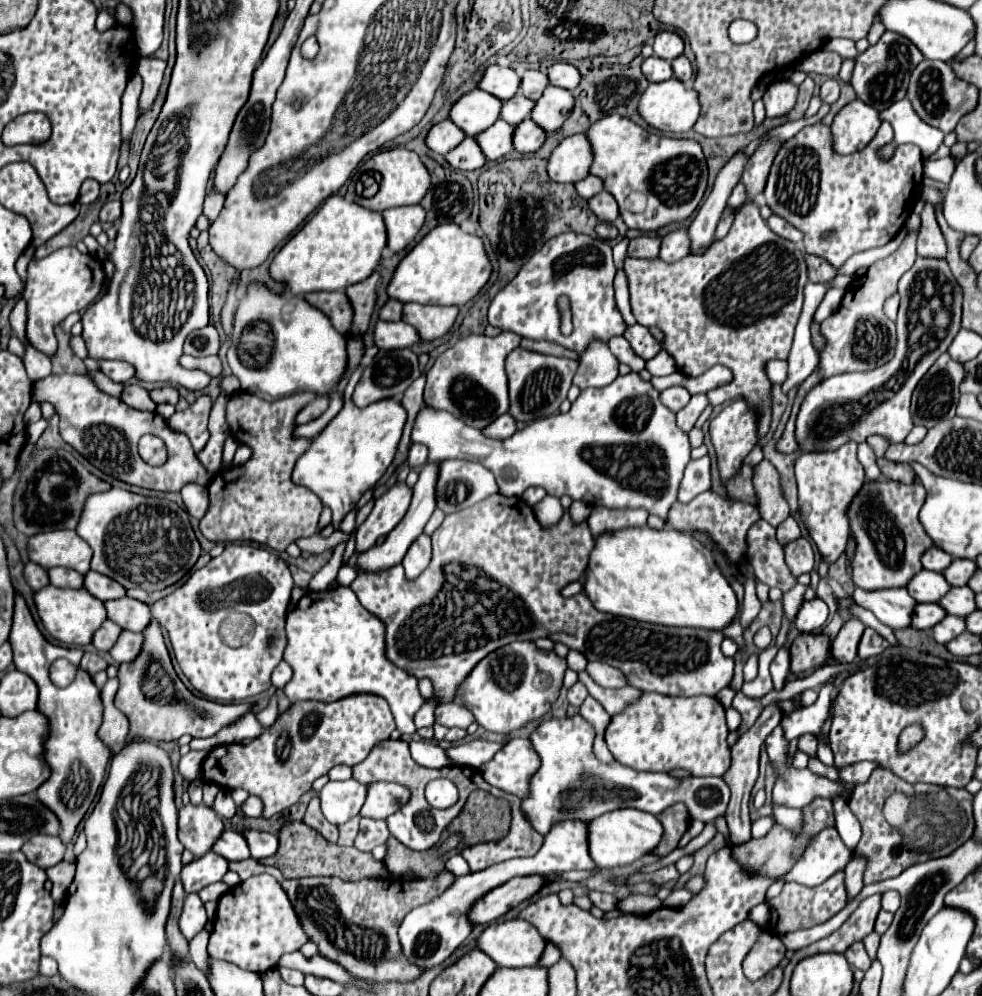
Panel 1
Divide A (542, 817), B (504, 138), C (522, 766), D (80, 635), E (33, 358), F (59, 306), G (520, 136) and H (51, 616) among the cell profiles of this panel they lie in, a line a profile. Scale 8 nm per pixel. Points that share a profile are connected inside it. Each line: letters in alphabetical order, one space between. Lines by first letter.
A
B
C
D H
E
F
G

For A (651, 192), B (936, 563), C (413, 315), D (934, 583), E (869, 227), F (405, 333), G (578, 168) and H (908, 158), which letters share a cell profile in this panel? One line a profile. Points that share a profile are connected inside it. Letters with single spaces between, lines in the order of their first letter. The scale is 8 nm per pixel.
A
B
C
D
E H
F
G

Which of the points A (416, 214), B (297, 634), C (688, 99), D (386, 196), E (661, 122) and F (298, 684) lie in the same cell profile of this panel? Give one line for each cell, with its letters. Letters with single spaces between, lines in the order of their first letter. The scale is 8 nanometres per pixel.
A
B F
C E
D

